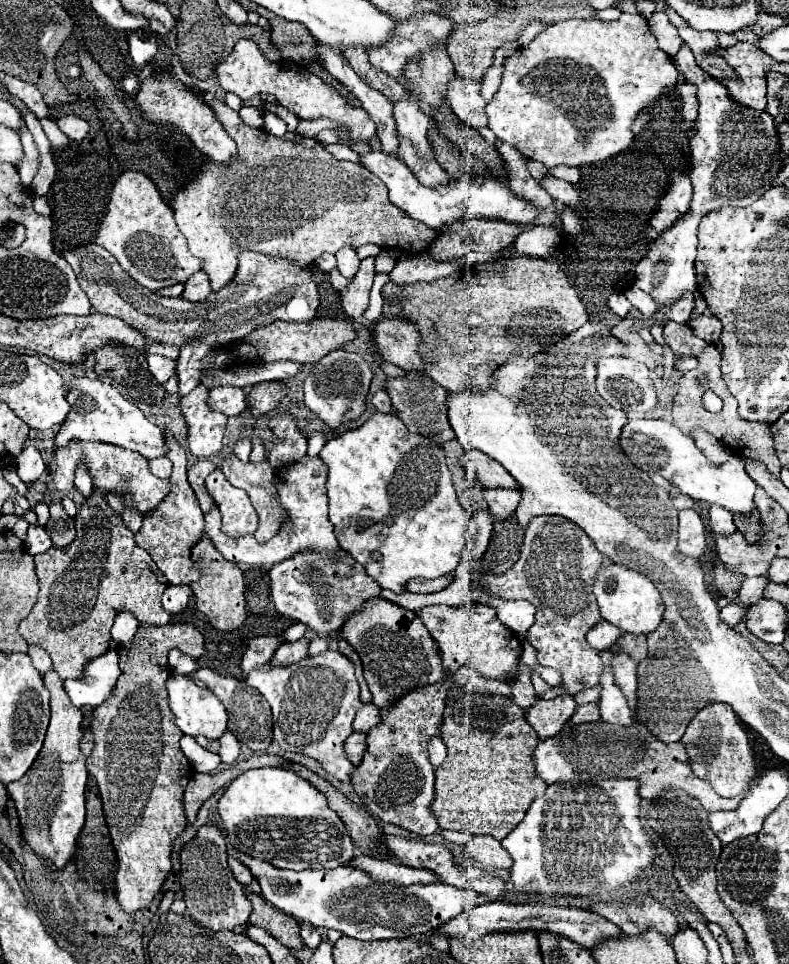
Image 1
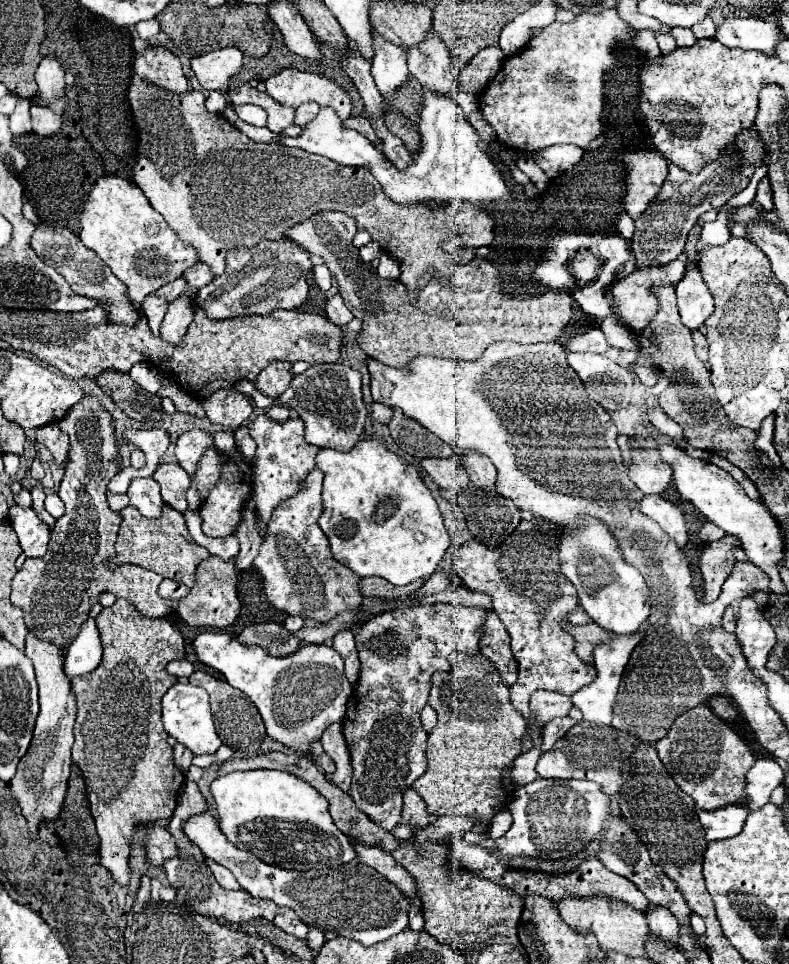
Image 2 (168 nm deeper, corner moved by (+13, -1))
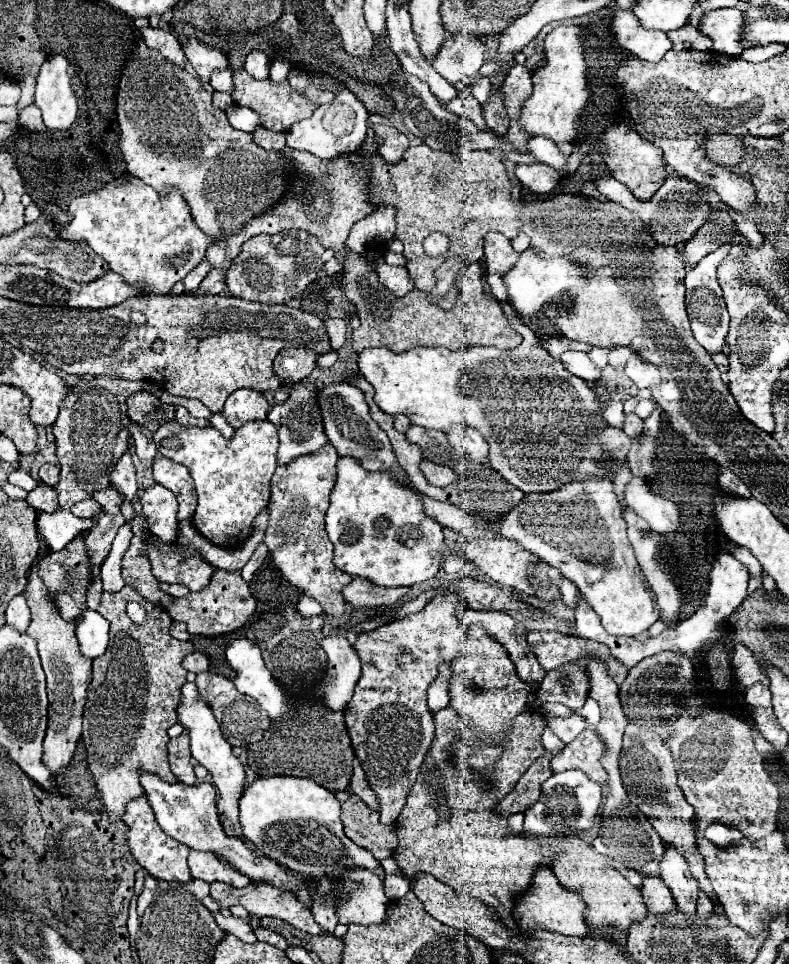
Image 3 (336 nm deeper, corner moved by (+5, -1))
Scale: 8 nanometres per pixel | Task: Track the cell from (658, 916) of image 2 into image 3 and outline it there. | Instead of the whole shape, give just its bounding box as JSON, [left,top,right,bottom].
[640,878,674,916]

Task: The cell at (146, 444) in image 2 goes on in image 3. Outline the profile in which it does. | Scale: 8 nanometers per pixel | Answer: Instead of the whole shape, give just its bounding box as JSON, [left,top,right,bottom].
[154,420,276,548]

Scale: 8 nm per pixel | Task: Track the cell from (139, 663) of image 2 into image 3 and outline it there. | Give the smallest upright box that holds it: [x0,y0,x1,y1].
[82,586,194,822]

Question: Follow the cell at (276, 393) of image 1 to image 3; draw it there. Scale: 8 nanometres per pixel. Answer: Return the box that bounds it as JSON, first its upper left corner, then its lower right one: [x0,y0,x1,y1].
[274,348,316,386]

